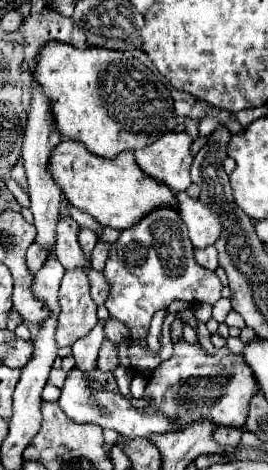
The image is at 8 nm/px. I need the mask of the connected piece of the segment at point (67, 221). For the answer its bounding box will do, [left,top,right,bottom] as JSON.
[55,216,87,270]

